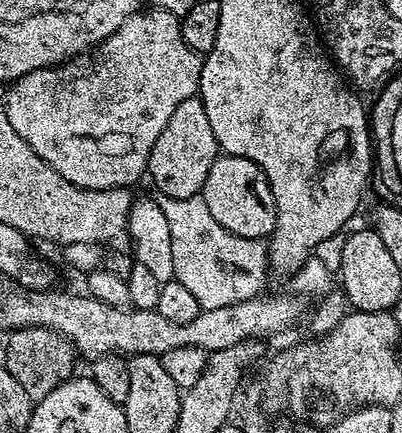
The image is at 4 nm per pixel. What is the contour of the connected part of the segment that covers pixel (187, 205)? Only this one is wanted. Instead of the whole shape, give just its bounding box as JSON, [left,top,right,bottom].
[162,195,269,310]

